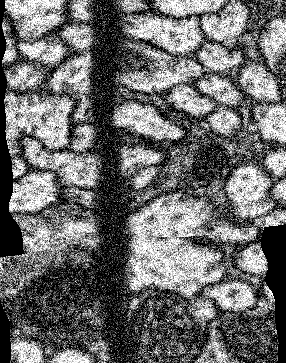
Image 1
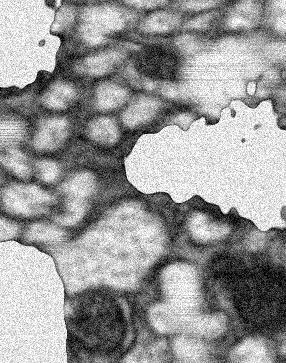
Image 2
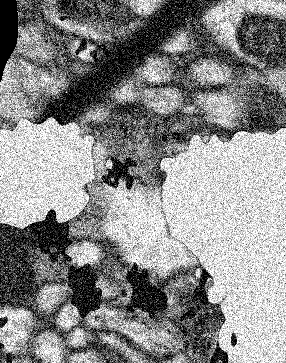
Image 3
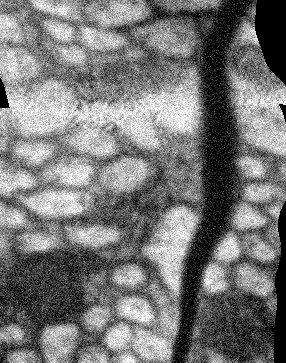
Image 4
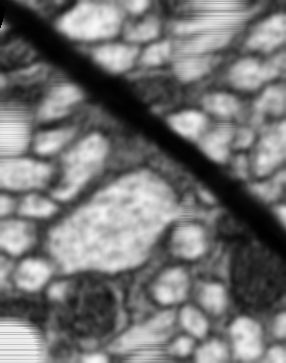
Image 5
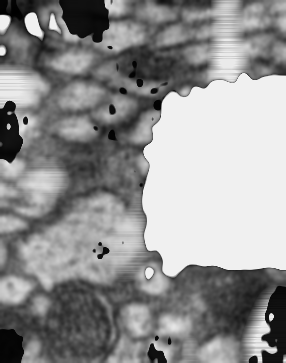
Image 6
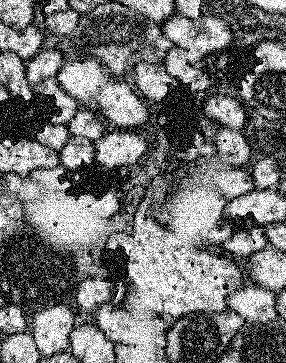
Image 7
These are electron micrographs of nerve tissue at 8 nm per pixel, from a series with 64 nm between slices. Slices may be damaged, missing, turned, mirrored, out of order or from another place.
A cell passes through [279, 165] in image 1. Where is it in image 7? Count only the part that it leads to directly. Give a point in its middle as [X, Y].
[232, 183]

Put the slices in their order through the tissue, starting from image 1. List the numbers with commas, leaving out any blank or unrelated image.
1, 6, 2, 5, 7, 3, 4

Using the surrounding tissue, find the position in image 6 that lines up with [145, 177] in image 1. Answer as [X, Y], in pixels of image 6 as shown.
[132, 178]

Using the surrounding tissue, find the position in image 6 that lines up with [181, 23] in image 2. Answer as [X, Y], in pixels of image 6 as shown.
[201, 31]

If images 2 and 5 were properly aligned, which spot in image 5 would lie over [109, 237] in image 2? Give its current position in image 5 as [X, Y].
[101, 213]

